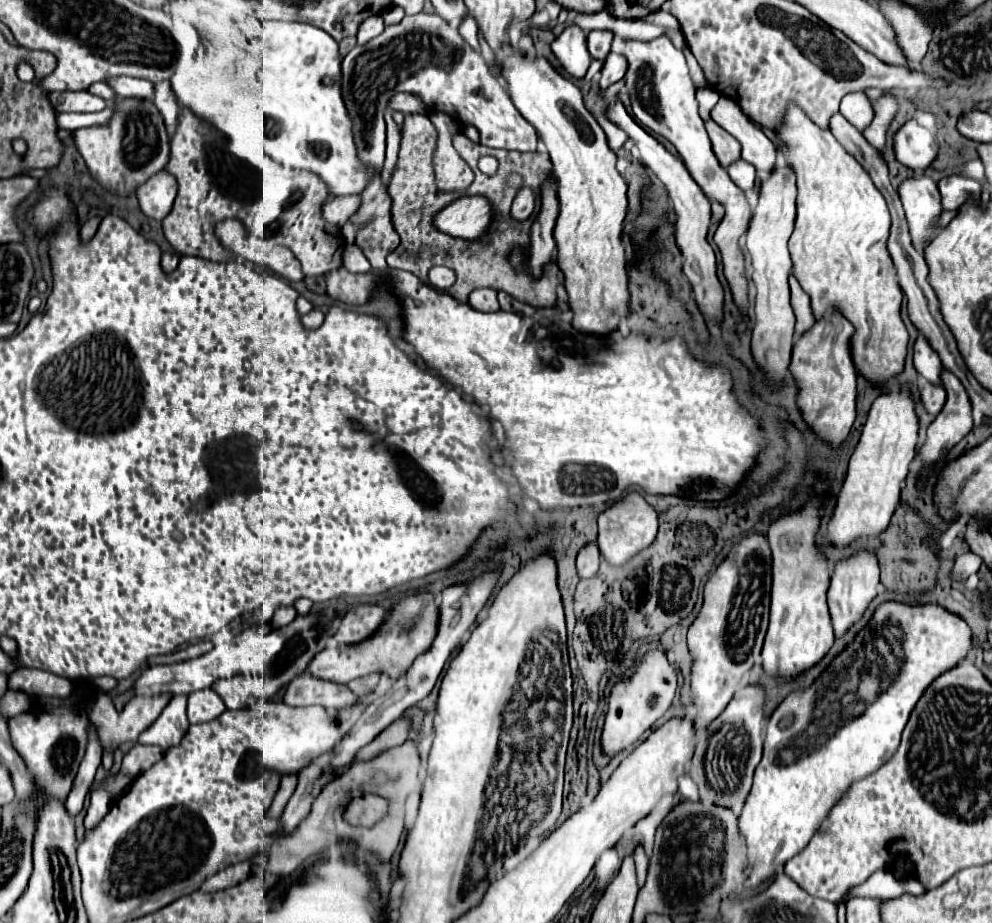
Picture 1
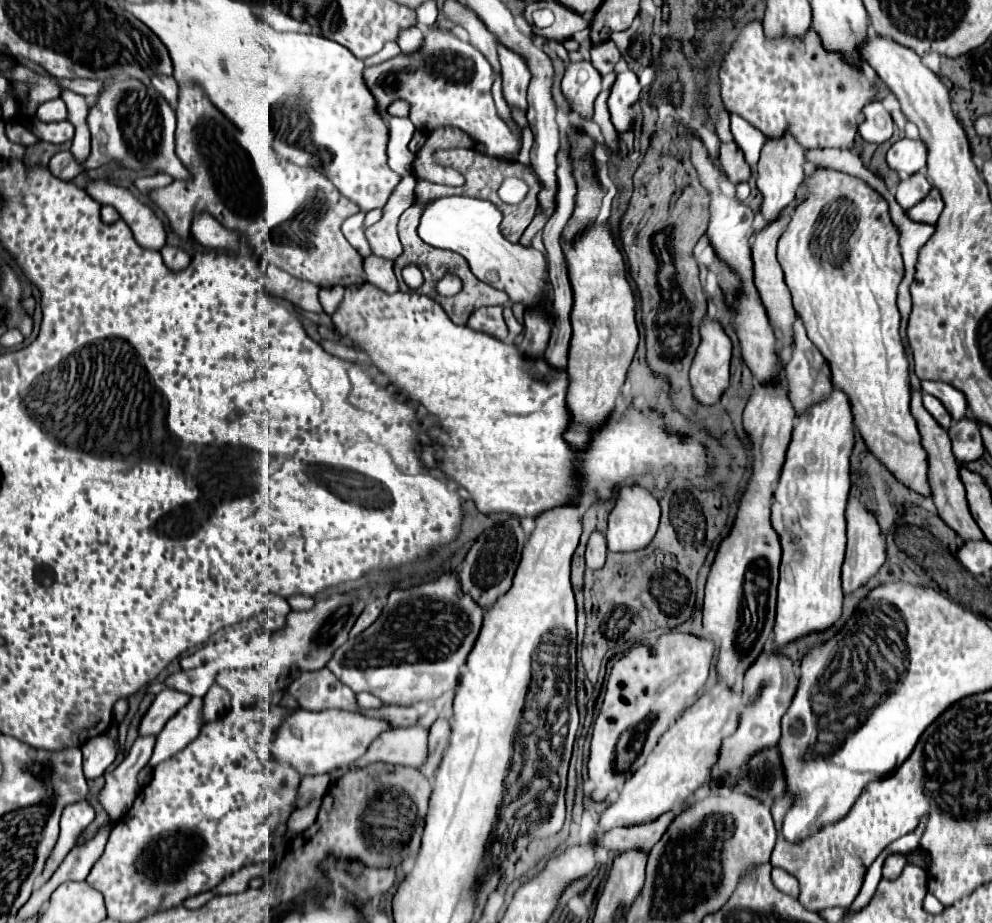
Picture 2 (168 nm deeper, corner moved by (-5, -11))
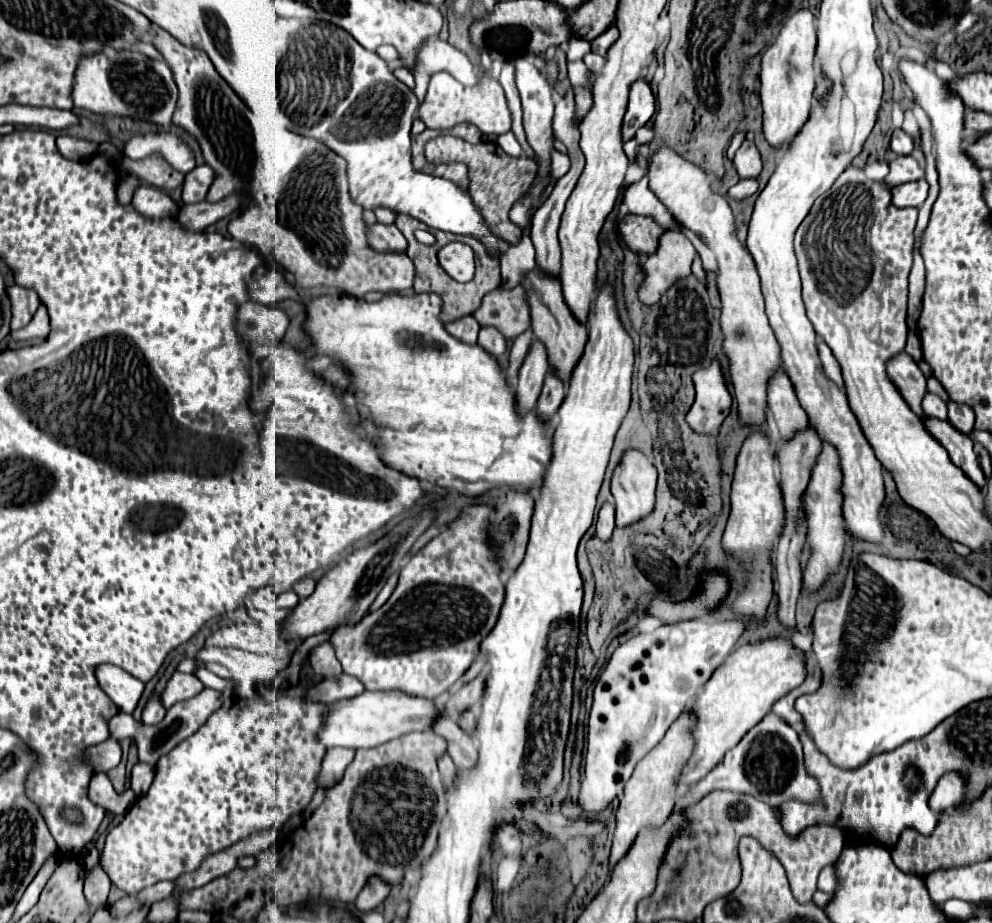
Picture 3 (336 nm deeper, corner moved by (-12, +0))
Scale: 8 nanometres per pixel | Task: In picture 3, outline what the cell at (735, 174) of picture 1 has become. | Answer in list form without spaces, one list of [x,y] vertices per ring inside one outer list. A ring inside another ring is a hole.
[[[740,179],[734,187],[730,187],[728,195],[734,199],[742,199],[742,197],[750,197],[758,191],[758,181],[756,179]]]

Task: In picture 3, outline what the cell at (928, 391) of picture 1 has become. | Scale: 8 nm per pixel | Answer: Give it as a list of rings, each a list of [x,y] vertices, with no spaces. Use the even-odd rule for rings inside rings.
[[[928,393],[922,401],[922,407],[924,407],[924,413],[930,415],[930,417],[936,417],[936,419],[948,419],[948,409],[946,409],[946,403],[934,395],[934,393]]]

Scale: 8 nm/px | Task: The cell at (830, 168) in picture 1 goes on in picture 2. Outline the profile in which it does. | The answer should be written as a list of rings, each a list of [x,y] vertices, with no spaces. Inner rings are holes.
[[[817,168],[807,178],[809,196],[793,212],[791,222],[777,246],[777,260],[785,272],[785,282],[793,296],[793,308],[803,320],[809,340],[819,348],[833,372],[833,386],[847,394],[853,412],[853,424],[859,430],[867,450],[909,490],[931,496],[927,480],[927,452],[921,446],[915,418],[909,410],[909,360],[901,344],[897,310],[897,286],[903,280],[903,258],[899,248],[899,230],[889,216],[885,198],[861,178]]]

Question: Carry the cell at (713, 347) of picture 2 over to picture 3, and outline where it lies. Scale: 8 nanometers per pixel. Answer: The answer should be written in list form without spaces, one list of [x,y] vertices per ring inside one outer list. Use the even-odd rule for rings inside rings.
[[[712,361],[702,371],[696,371],[694,387],[696,387],[696,401],[686,415],[690,427],[698,433],[718,431],[726,415],[730,413],[732,405],[732,395],[726,387],[720,361]]]

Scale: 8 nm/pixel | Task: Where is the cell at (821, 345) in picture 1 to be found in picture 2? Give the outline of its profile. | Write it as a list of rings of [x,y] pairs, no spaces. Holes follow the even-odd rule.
[[[833,388],[829,400],[809,408],[795,424],[793,438],[787,450],[785,466],[781,472],[779,486],[775,490],[775,502],[771,508],[771,520],[781,538],[783,560],[779,576],[779,598],[777,598],[777,622],[775,622],[775,644],[783,646],[809,632],[829,628],[841,616],[841,564],[845,556],[845,504],[851,490],[849,456],[853,450],[853,414],[849,400],[843,392]]]

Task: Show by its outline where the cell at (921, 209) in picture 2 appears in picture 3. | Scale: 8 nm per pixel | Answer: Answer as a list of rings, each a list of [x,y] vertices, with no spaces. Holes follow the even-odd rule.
[[[926,179],[904,183],[892,189],[892,203],[896,207],[920,207],[926,201],[928,191],[930,191],[930,185]]]

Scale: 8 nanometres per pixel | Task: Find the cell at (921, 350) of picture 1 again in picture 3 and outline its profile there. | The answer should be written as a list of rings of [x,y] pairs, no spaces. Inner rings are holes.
[[[948,401],[948,421],[966,435],[974,429],[974,411],[966,403],[954,403]]]

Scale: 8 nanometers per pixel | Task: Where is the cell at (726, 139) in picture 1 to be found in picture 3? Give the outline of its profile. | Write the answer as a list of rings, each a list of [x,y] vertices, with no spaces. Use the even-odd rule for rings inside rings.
[[[744,141],[740,145],[740,149],[734,155],[734,165],[736,165],[740,179],[750,179],[750,177],[756,179],[760,175],[762,159],[760,159],[760,153],[752,141]]]

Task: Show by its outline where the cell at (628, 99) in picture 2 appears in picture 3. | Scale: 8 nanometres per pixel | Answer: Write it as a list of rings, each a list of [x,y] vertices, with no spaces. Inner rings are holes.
[[[644,77],[636,79],[634,85],[630,85],[628,111],[626,111],[624,123],[622,123],[624,141],[632,139],[636,129],[640,129],[648,123],[648,119],[654,115],[654,109],[656,109],[656,101],[654,101],[654,95],[650,91],[648,81]]]

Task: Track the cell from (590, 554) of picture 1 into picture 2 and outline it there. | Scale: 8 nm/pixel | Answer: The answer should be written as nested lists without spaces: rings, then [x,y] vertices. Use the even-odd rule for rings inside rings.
[[[595,530],[587,542],[587,554],[585,554],[585,560],[587,560],[587,566],[589,568],[601,568],[605,564],[605,554],[607,554],[607,542],[605,542],[605,536]]]

